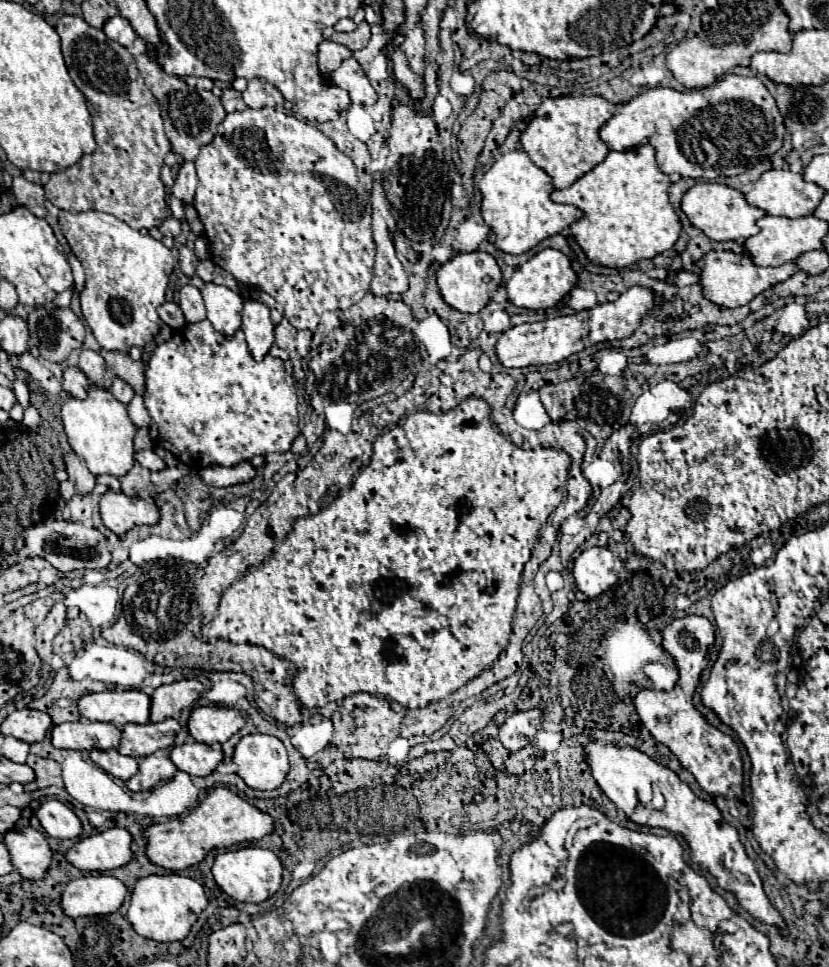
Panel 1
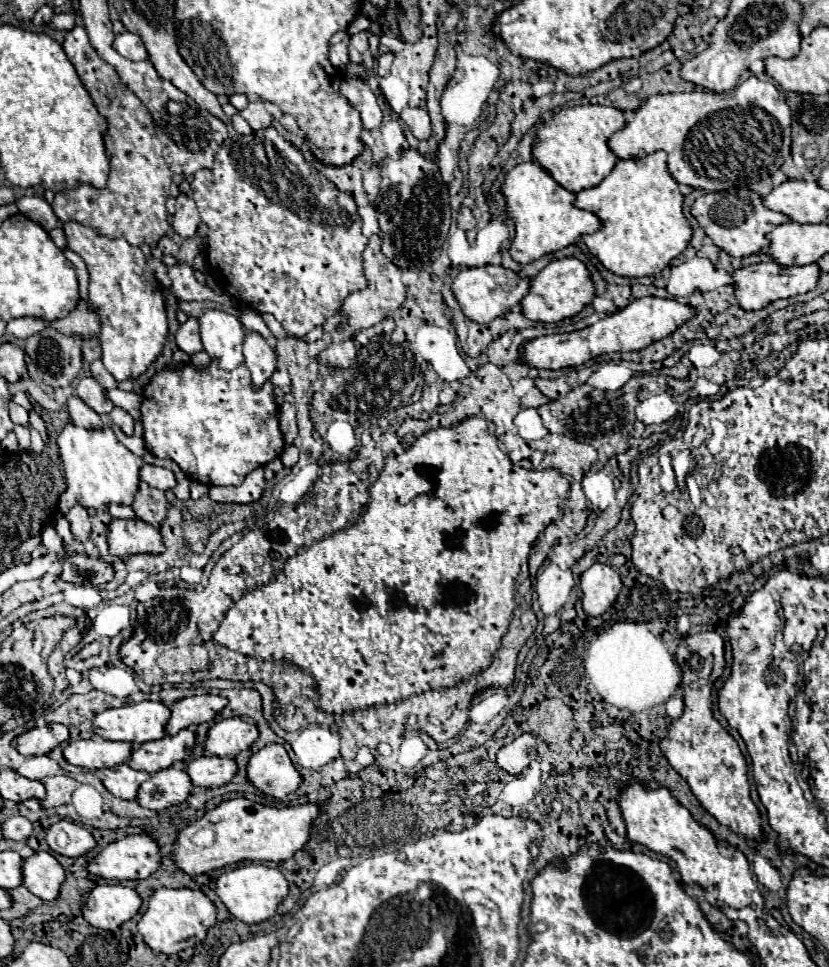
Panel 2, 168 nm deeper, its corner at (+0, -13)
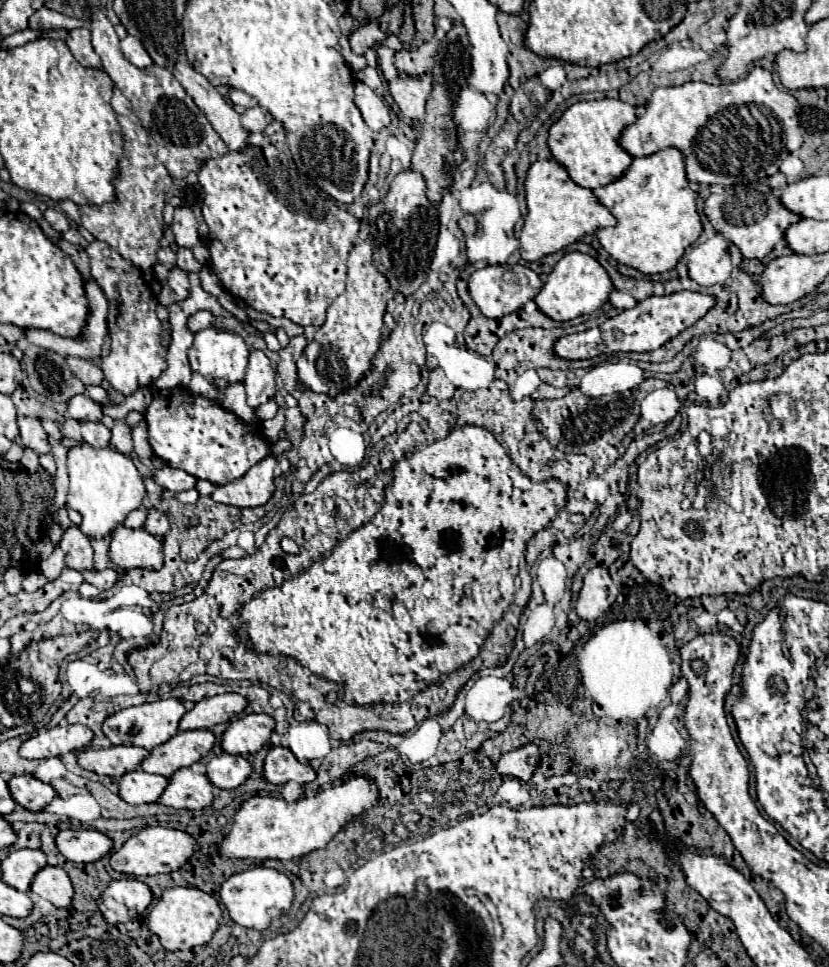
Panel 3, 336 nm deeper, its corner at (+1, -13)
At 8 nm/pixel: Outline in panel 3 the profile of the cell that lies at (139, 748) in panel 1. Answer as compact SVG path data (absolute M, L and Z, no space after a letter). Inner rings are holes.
M205 729L195 731L179 731L167 743L157 745L149 751L149 757L141 761L141 769L145 773L157 773L163 777L171 777L177 769L189 767L205 757L215 743L215 735Z

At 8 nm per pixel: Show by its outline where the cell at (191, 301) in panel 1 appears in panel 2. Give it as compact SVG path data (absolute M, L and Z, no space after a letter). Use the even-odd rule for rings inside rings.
M188 317L188 321L180 325L180 329L176 331L176 343L178 343L178 347L182 351L194 355L194 353L198 353L202 349L198 329L200 329L200 325L198 325L196 317Z

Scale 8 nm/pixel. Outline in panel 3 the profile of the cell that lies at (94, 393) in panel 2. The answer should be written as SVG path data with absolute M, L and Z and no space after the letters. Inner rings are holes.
M81 393L81 395L75 395L69 399L69 409L65 415L73 417L73 419L83 419L83 421L101 421L103 411L97 401L93 401L89 395Z

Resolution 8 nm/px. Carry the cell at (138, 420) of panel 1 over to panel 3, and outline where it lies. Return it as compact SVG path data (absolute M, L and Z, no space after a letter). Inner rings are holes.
M87 387L87 395L89 395L91 399L95 399L97 403L101 403L101 405L115 405L115 403L111 401L109 393L107 393L103 387Z

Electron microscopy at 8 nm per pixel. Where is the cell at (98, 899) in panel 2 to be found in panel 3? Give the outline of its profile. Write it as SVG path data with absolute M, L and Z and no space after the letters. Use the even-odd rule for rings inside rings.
M137 879L111 881L101 893L97 907L109 925L127 923L139 917L151 903L149 887Z

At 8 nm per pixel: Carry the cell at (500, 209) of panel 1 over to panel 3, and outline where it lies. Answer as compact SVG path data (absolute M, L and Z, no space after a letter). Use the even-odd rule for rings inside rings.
M555 159L531 163L525 179L525 201L527 217L519 235L521 259L525 261L537 261L565 249L583 235L593 235L601 227L615 225L615 217L601 203L597 203L593 191L573 183L565 167L561 167Z

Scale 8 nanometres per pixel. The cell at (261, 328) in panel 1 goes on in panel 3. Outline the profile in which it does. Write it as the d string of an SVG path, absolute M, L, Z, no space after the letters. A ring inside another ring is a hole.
M253 349L249 353L249 365L247 365L243 385L245 385L245 391L247 391L247 403L253 409L275 395L275 391L277 391L275 369L273 369L269 357L263 351Z

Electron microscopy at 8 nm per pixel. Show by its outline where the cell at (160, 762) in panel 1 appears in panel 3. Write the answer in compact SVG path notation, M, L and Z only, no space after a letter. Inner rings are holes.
M183 767L169 777L169 785L159 795L157 803L173 809L205 809L213 803L213 797L213 785L207 775Z

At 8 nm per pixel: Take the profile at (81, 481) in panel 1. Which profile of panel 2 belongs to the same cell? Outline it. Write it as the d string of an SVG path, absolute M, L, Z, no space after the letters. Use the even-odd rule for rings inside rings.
M76 505L74 509L70 509L66 519L70 521L70 529L72 529L74 539L80 541L80 543L88 541L88 537L90 537L90 517L88 517L86 509Z

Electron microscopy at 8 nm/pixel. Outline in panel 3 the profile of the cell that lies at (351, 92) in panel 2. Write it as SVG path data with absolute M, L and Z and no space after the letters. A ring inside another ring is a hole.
M363 83L355 85L355 105L361 111L363 121L367 123L367 127L371 131L379 131L391 123L389 109L387 109L385 101Z

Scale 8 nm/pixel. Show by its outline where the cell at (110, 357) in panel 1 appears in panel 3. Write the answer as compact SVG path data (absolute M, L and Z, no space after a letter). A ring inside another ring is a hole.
M67 357L67 363L71 371L85 383L85 385L101 385L103 381L103 371L99 365L95 365L89 359L79 359L79 357Z

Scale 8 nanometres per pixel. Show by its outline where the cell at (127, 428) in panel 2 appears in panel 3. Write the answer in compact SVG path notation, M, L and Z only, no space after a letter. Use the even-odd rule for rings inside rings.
M115 419L115 425L111 429L113 437L111 437L111 447L115 447L117 451L129 455L133 451L133 439L131 439L131 427L125 423L125 419Z

